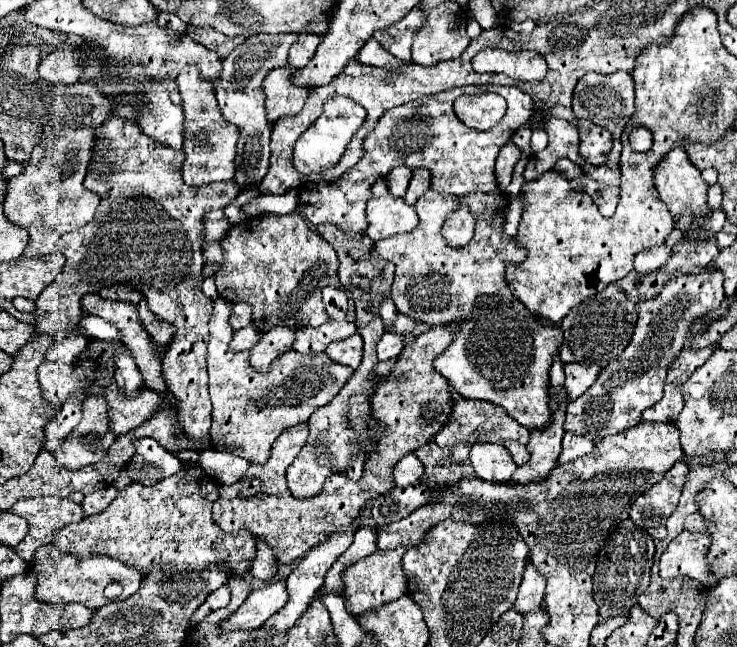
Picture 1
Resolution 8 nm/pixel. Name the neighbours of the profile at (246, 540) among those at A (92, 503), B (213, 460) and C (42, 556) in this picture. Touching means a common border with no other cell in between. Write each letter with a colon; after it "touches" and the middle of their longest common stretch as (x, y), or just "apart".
A: touches (105, 508)
B: touches (202, 469)
C: touches (104, 555)

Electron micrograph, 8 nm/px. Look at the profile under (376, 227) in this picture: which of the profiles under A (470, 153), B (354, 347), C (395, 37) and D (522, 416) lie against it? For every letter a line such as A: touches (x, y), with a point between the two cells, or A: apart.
A: touches (365, 215)
B: apart
C: apart
D: touches (403, 232)

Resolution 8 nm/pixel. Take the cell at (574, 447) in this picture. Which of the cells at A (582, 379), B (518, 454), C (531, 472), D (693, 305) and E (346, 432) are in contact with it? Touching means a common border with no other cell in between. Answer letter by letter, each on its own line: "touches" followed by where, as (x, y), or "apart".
A: apart
B: apart
C: touches (560, 448)
D: touches (580, 435)
E: apart

